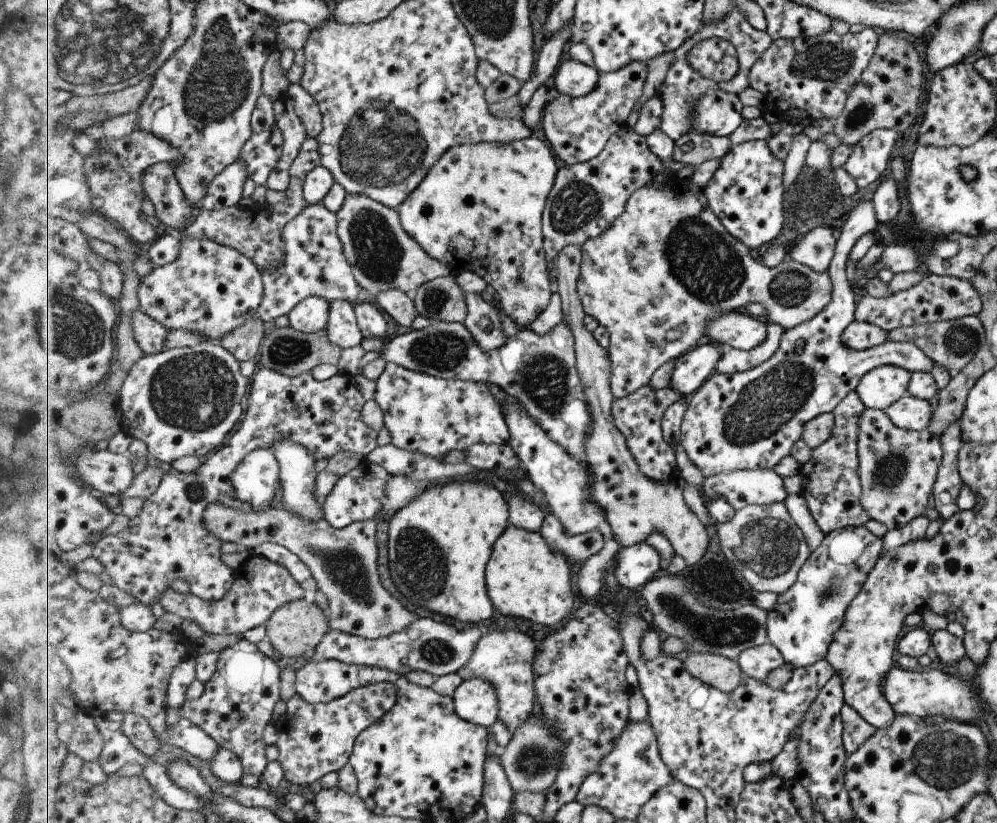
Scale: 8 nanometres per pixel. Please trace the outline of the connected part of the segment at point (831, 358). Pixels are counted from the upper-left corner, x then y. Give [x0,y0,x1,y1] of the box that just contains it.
[681,200,934,476]

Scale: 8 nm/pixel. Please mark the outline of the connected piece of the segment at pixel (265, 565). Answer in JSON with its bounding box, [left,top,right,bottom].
[160,555,310,637]

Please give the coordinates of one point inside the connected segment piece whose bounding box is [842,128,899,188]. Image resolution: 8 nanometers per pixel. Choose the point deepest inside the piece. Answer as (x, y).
(868, 158)

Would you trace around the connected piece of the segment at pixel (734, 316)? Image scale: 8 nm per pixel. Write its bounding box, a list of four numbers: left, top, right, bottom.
[705,311,768,350]

